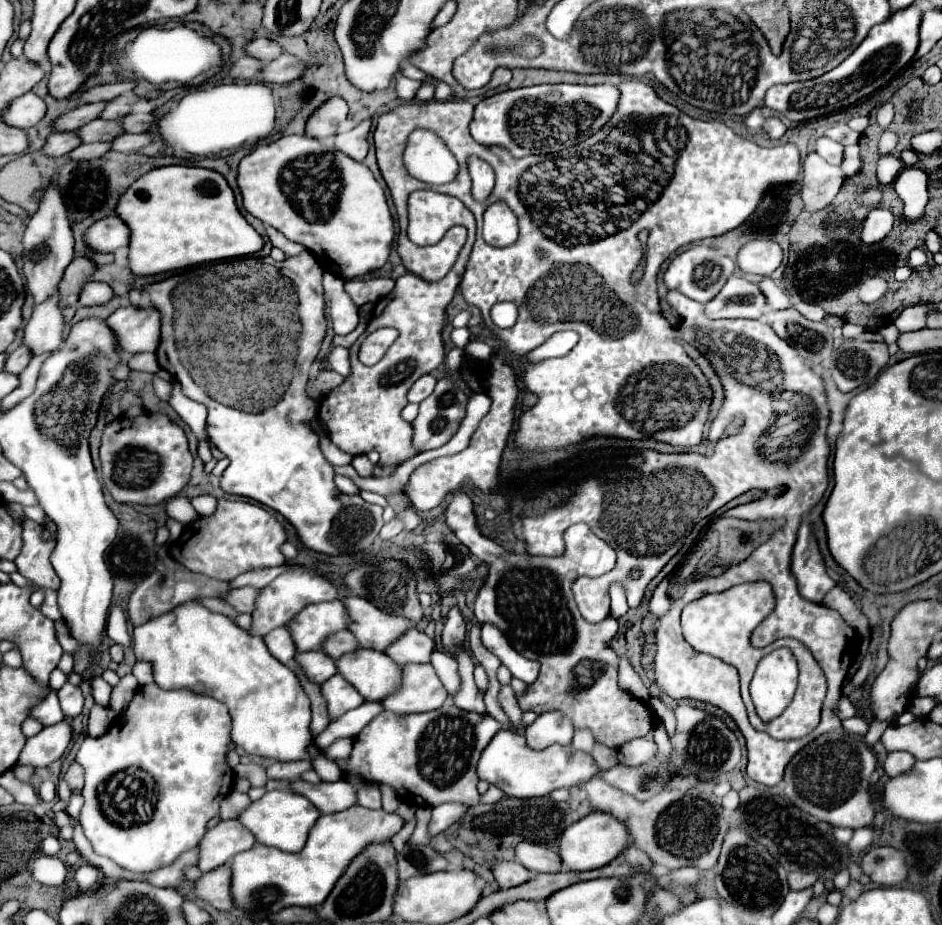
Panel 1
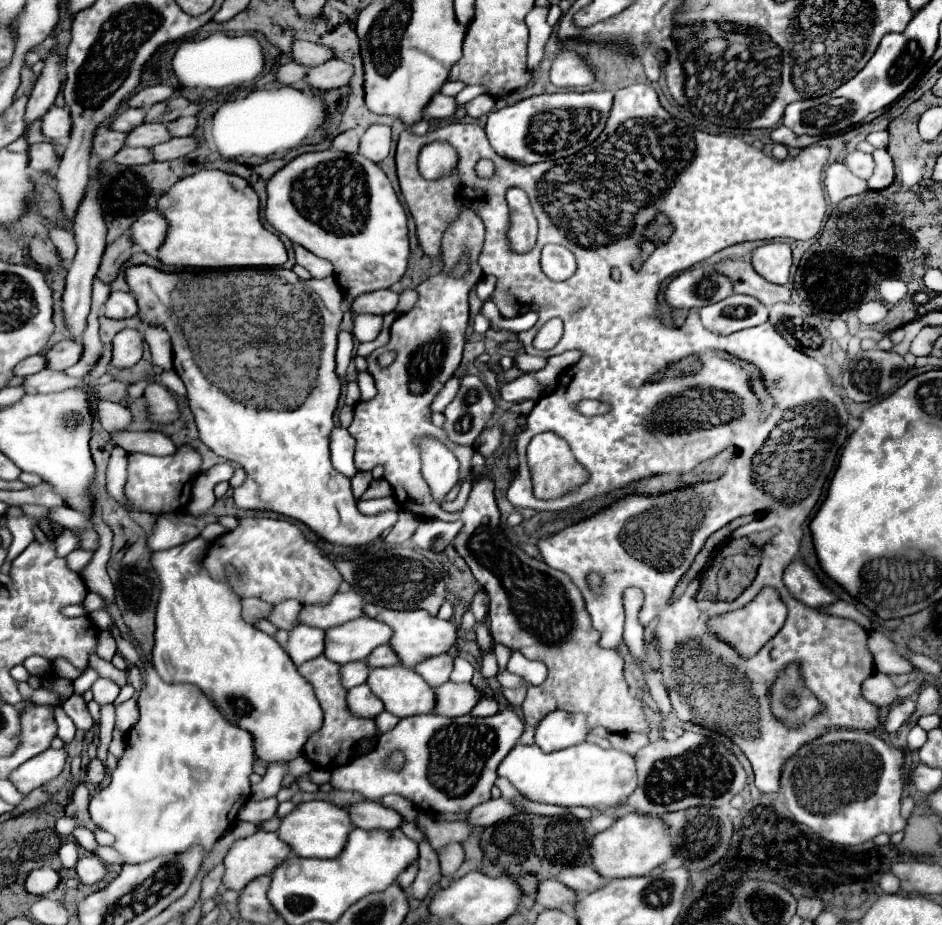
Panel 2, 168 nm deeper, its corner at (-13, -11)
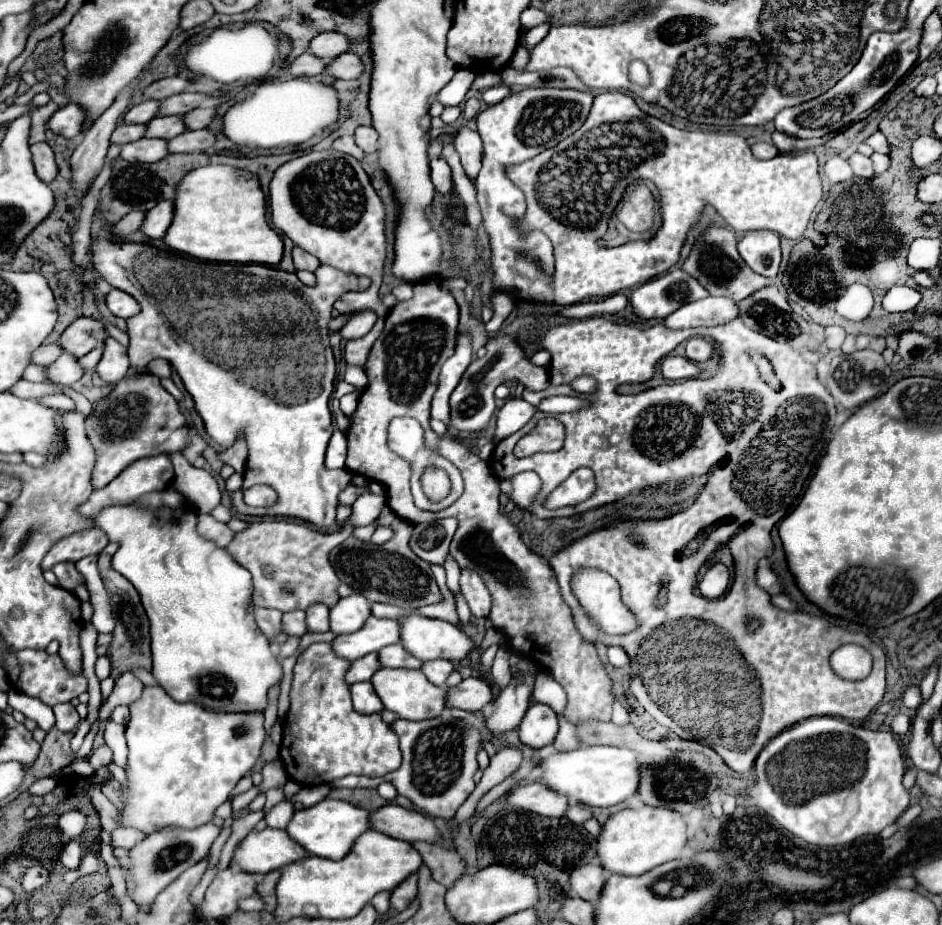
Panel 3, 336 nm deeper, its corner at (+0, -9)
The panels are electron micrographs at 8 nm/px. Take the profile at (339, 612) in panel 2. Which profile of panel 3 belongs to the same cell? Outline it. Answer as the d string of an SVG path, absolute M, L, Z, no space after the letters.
M351 594L341 598L335 606L329 608L329 630L335 634L355 632L369 618L369 602L361 594Z

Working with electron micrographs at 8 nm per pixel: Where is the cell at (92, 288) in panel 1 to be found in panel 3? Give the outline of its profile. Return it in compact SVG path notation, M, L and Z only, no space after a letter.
M113 288L113 290L105 296L105 304L107 304L107 308L109 308L115 316L119 316L119 318L131 318L131 316L135 316L135 314L139 312L137 302L135 302L129 294L125 294L125 292L117 290L117 288Z

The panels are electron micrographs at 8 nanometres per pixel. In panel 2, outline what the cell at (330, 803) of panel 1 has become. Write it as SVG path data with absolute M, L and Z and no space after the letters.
M370 800L352 804L348 812L356 828L362 828L362 830L374 830L374 828L394 830L394 828L400 828L404 822L404 818L396 810L386 808L380 802L370 802Z

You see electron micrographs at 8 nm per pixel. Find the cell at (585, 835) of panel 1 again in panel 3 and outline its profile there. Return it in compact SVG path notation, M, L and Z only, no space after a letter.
M651 806L621 810L603 824L597 838L597 858L607 872L639 876L663 862L677 858L687 844L687 826L681 814L673 810L655 810Z

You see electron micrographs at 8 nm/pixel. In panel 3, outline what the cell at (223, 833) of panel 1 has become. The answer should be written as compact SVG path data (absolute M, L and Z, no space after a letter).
M265 828L261 832L249 832L245 840L237 844L229 868L247 874L267 874L303 856L307 856L307 852L291 840L285 830Z

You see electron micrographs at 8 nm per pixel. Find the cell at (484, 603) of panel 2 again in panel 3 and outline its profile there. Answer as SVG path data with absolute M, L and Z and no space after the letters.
M473 570L461 572L461 594L465 596L473 616L487 616L491 608L491 596L483 586L483 580Z

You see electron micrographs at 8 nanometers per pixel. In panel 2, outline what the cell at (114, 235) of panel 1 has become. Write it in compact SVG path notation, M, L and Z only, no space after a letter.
M150 210L144 216L140 216L140 220L136 220L136 224L132 224L130 236L140 250L154 254L154 252L158 252L160 244L164 244L168 228L170 228L170 224L162 216L162 212Z

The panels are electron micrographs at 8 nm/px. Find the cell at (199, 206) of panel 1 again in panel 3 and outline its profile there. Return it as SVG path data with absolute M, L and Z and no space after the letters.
M203 166L187 172L175 186L173 198L173 222L163 238L163 242L183 254L209 262L255 262L275 266L283 256L283 242L265 218L265 194L253 174L241 172L231 166Z

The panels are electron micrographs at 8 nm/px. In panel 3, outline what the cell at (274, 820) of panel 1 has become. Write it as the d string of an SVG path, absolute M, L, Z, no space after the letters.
M325 798L325 800L317 802L315 806L297 810L293 814L291 822L287 824L287 834L297 844L301 844L309 854L331 858L331 860L341 860L351 850L357 836L363 834L369 828L367 816L369 814L363 808L357 808L357 806L353 806L349 802L343 802L343 800Z

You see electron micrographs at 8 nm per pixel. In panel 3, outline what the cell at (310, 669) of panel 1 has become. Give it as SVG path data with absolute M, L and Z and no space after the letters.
M367 654L355 662L351 662L351 668L347 670L345 674L345 682L351 686L355 682L363 682L363 680L369 680L375 670L379 670L379 660L377 660L377 654Z

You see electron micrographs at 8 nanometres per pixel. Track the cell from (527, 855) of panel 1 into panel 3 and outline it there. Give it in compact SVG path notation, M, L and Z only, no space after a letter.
M583 864L571 870L569 874L569 886L571 892L587 902L595 902L599 896L599 890L603 888L603 882L607 878L607 872L599 864Z

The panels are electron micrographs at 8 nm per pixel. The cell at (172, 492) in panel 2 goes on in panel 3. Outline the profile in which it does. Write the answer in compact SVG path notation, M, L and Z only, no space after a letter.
M151 456L151 458L143 458L133 462L131 466L127 466L127 470L123 470L123 474L119 474L117 478L113 478L105 488L101 490L93 490L93 494L89 496L89 500L81 506L77 506L77 512L81 516L95 516L103 506L127 506L133 504L139 496L147 494L147 492L157 492L157 490L165 490L171 486L173 480L173 466L169 462L169 458L163 456Z

